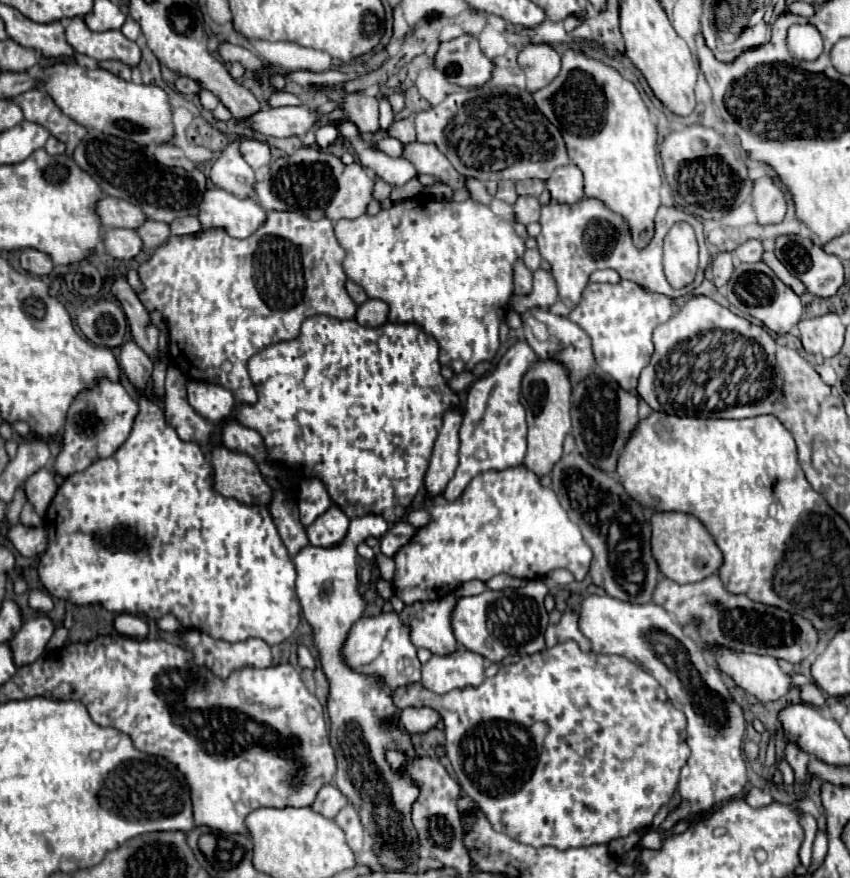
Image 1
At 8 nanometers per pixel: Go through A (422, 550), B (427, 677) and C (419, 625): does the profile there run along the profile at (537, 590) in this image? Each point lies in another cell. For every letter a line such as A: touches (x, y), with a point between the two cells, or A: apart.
A: touches (536, 578)
B: touches (475, 652)
C: touches (452, 625)

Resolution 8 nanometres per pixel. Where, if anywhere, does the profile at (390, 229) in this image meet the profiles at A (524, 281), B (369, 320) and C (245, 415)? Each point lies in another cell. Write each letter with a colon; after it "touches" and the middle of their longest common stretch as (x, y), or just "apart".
A: touches (513, 275)
B: touches (384, 302)
C: touches (424, 332)

